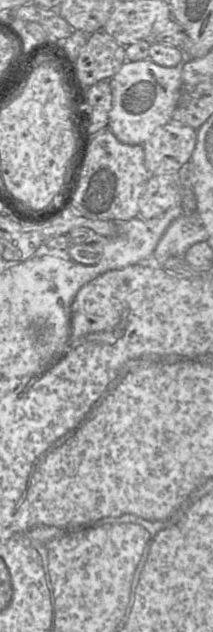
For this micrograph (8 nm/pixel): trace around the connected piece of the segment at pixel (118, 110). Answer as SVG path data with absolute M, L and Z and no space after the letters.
M151 59L126 61L110 80L112 109L108 128L124 144L143 145L161 127L169 123L180 99L182 65L164 67Z

